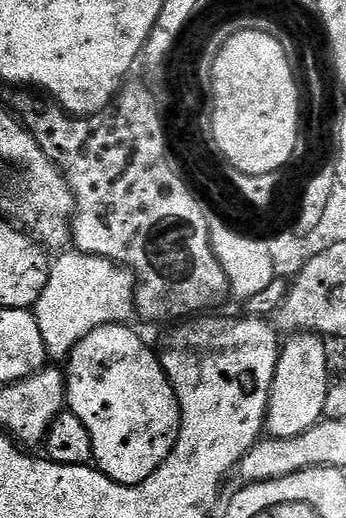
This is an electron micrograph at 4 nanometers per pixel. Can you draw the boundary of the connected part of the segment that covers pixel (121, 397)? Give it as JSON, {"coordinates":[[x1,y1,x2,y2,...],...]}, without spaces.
{"coordinates":[[106,323,90,333,86,333,86,337,82,337,73,345,66,356,66,362,68,362,68,367,66,366,66,407,78,417,82,417,82,425,86,425,86,429,90,429,92,458,99,471,103,475,111,477,116,483,132,487,136,483,146,481,146,477,150,477,150,473,158,470,160,462,172,451,172,446,176,443,176,434,180,432,180,406,176,400,174,389,162,369,157,352,153,348,151,351,130,328,131,326,122,323]]}

